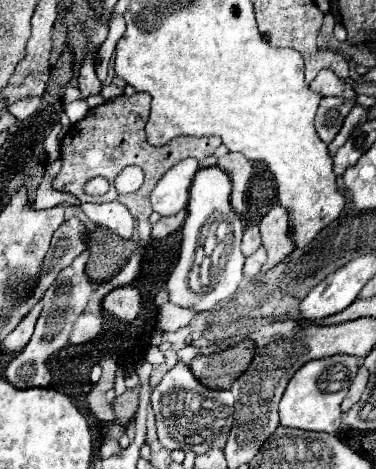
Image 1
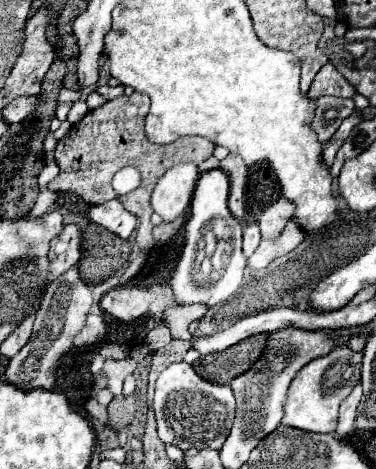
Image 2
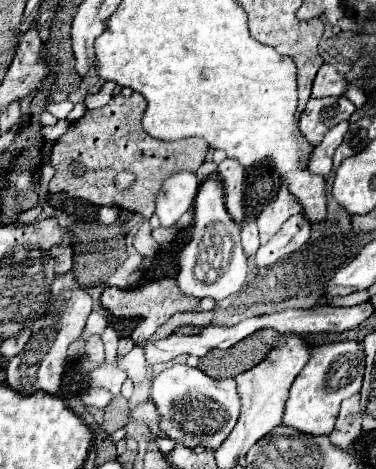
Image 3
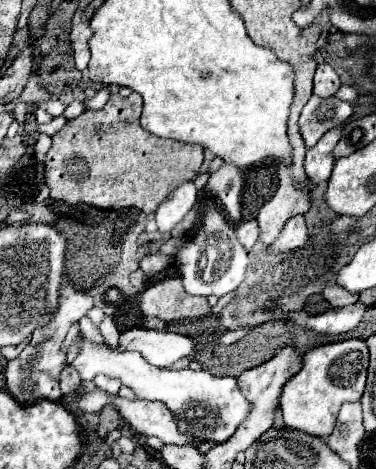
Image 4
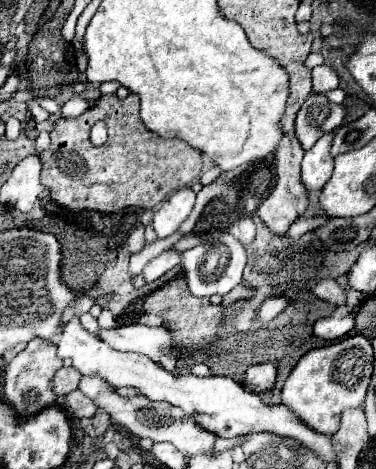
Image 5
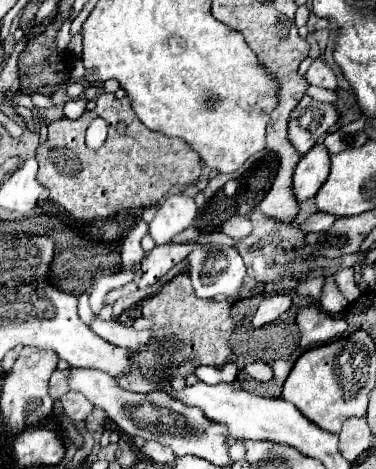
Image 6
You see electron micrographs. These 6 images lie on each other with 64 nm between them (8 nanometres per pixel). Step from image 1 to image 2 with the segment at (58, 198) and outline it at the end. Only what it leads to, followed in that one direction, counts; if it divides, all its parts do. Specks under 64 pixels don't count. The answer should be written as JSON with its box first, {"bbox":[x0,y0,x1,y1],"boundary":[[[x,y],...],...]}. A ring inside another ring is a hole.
{"bbox":[30,188,58,216],"boundary":[[[40,188],[40,194],[38,194],[38,200],[36,200],[36,204],[34,204],[34,208],[30,210],[30,216],[40,216],[40,214],[44,214],[46,210],[50,210],[54,204],[56,204],[56,200],[58,200],[58,194],[54,194],[52,190],[48,190],[48,188]]]}

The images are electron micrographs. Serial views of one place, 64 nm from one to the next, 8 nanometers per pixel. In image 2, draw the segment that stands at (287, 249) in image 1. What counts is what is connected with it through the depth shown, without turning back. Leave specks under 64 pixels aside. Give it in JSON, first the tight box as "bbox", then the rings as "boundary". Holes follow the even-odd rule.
{"bbox":[260,198,294,240],"boundary":[[[280,198],[278,202],[274,202],[272,206],[268,206],[262,216],[260,216],[260,230],[262,230],[262,240],[274,240],[282,234],[284,226],[288,224],[288,220],[292,218],[294,212],[294,204]]]}

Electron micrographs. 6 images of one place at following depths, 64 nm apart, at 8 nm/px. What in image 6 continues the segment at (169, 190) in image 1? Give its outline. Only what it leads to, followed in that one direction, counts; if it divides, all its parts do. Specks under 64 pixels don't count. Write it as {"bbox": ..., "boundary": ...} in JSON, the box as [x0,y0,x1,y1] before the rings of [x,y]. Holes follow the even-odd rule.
{"bbox":[150,192,196,244],"boundary":[[[182,192],[172,194],[160,204],[158,214],[150,222],[150,234],[156,240],[156,244],[168,244],[178,232],[192,226],[194,218],[196,218],[194,198]]]}

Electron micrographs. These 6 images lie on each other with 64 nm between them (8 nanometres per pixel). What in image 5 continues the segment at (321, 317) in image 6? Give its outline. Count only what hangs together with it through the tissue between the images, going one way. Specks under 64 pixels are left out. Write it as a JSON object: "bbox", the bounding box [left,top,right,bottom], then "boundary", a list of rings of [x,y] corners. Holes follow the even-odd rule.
{"bbox":[314,306,358,340],"boundary":[[[338,306],[330,316],[320,318],[314,324],[314,334],[324,340],[338,340],[354,328],[358,306]]]}

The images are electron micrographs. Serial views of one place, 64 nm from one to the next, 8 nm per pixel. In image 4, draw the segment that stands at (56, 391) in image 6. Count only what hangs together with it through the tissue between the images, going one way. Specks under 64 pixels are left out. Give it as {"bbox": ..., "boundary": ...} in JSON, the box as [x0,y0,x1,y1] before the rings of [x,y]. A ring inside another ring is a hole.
{"bbox":[60,366,80,394],"boundary":[[[68,366],[60,376],[60,390],[62,394],[72,394],[78,390],[78,386],[80,386],[80,376],[72,366]]]}

